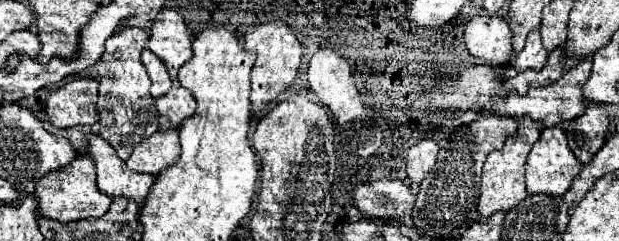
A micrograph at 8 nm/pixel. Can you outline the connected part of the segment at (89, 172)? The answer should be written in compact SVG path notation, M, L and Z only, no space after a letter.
M89 153L75 157L71 165L65 165L63 169L55 169L55 173L47 173L47 177L41 177L41 181L35 185L35 197L39 201L39 213L61 223L71 223L87 217L103 217L111 205L111 199L97 189L95 161Z

